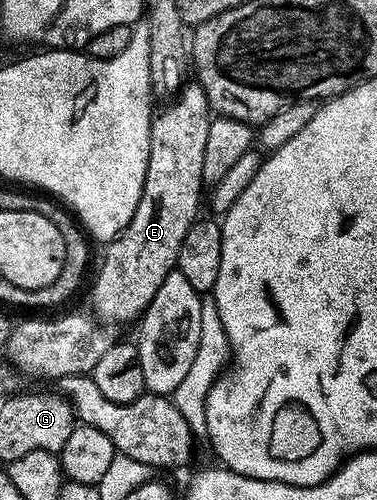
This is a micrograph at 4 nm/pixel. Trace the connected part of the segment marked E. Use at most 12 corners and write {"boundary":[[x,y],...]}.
{"boundary":[[184,85],[151,119],[137,212],[91,290],[142,319],[176,269],[205,189],[213,111]]}

